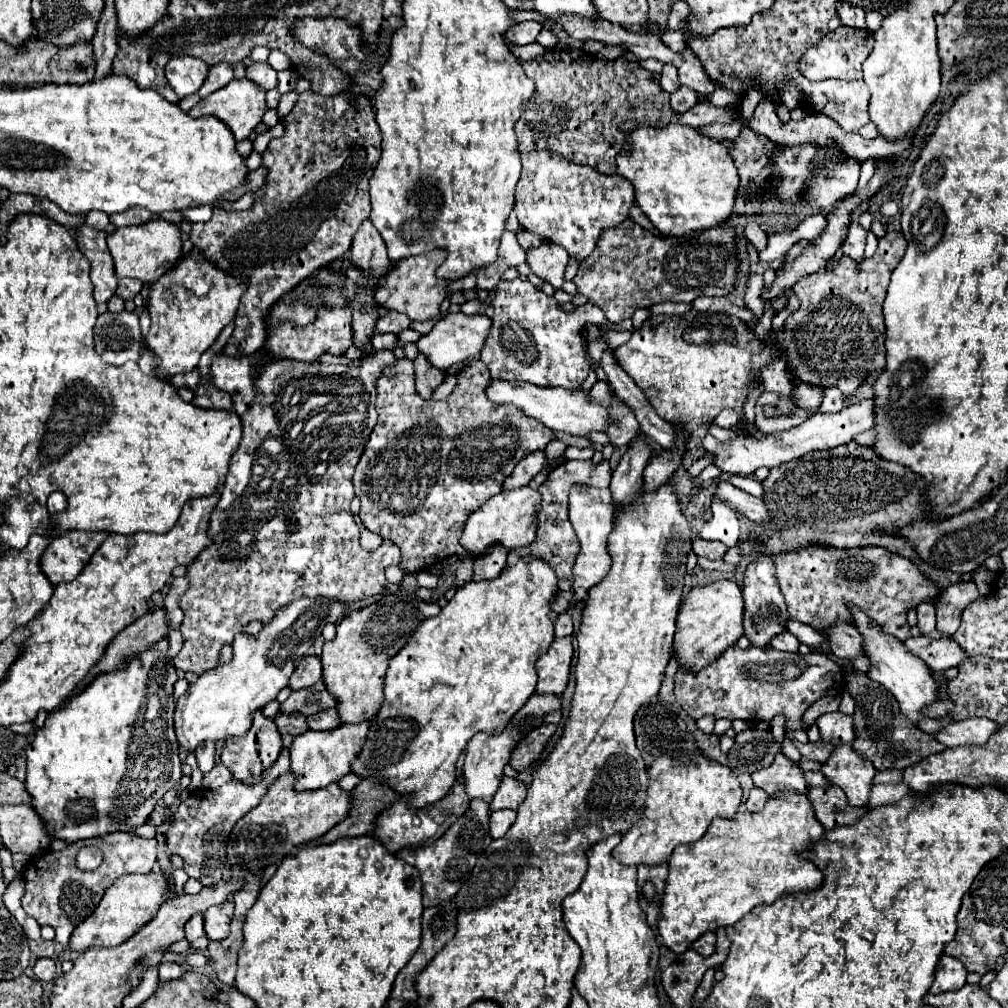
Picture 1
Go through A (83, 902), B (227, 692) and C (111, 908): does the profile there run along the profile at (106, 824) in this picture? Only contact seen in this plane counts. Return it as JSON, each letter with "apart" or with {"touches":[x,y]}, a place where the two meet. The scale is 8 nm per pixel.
{"A":{"touches":[100,837]},"B":{"touches":[175,730]},"C":"apart"}

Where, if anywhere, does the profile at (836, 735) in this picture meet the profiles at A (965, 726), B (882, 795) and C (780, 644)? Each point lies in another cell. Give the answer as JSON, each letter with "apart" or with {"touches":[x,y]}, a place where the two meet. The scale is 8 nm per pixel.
{"A":"apart","B":"apart","C":"apart"}

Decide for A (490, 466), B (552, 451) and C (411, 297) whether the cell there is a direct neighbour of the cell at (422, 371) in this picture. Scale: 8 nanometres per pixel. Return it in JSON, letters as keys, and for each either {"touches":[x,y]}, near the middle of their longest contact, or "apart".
{"A":{"touches":[414,387]},"B":"apart","C":"apart"}

